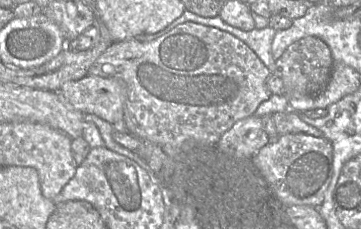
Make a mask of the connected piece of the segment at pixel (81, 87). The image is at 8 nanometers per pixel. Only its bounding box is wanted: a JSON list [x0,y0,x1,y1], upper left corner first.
[59,74,126,126]

